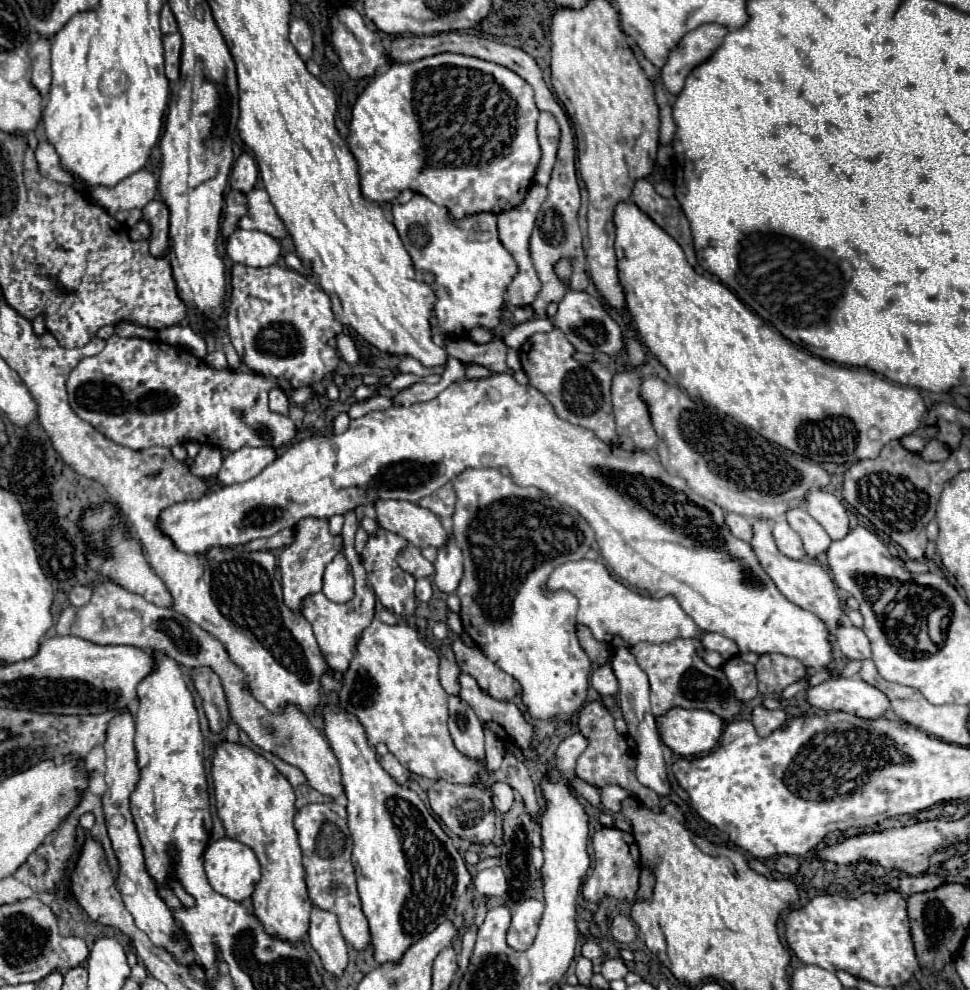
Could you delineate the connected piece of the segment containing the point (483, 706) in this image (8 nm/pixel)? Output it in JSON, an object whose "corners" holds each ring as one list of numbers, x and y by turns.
{"corners":[[460,674,460,688,462,688,460,698,472,706,484,728,492,730,498,738,502,738,502,728,504,728,504,732,516,746,520,748,530,746,532,726,524,720,516,704,494,700,484,690,480,690,476,680,468,674]]}

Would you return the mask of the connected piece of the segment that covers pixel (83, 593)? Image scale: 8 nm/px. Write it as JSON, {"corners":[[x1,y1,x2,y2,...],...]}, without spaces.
{"corners":[[78,584,78,586,74,586,72,590,70,590,70,594,68,594,68,598,70,598,70,604,72,606,86,606,88,602,90,602,90,598,92,598,92,586,84,586,84,584]]}

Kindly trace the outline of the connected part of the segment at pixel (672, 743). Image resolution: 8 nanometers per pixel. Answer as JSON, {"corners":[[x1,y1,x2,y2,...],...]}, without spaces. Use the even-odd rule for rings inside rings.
{"corners":[[672,708,656,718,660,740,678,756,698,756,710,752,724,728,720,716,710,710]]}

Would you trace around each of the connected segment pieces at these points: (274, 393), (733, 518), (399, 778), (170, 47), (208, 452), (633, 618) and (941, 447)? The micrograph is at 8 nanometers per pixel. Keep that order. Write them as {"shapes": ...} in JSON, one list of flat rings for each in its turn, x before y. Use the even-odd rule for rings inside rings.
{"shapes":[[[272,388,270,390,270,410,274,412,280,412,280,414,288,414,288,396,284,394,284,390,280,388]],[[728,514,726,516,726,524,730,526,732,534,744,542,752,540,752,522,740,514]],[[394,754,382,756,382,758,380,758,380,764,382,764,382,768,384,768,398,784,402,784,410,778,411,773,394,758]],[[166,34,164,36,164,60,166,60,166,78,178,82,180,76,180,54,182,54,182,36]],[[204,444,198,456,190,464,190,472,196,478,214,478,222,466,222,452,216,446]],[[576,560,556,566,548,578,548,590,568,590,578,598,578,616,576,620,590,628,596,640,608,646,630,648,638,642,670,642,674,638,698,638,700,628,694,620,680,608,680,604,666,596,662,600,640,596,628,590,624,584,616,582,606,566,596,560]],[[930,440,926,444,926,448,920,452,920,456,926,460,926,462,942,462,950,456,950,450,946,444,938,442,938,440]]]}

